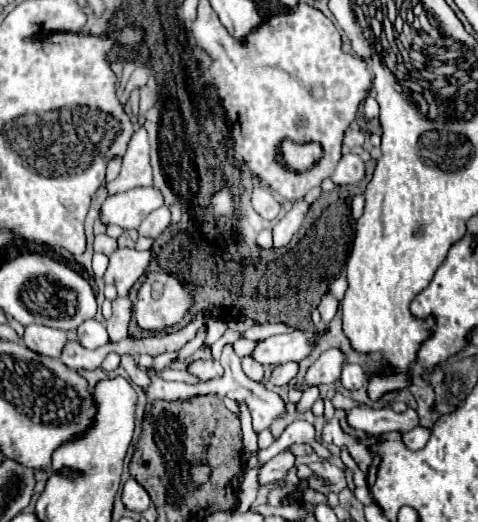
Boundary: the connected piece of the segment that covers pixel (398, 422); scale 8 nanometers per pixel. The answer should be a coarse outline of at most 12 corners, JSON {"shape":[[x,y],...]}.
{"shape":[[354,407],[346,415],[352,429],[370,435],[418,427],[414,409]]}

